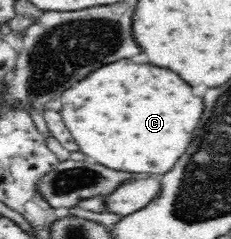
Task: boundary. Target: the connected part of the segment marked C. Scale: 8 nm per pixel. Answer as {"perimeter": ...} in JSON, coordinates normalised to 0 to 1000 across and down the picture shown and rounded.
{"perimeter":[[[528,247],[416,289],[407,305],[390,305],[390,322],[273,381],[255,418],[273,506],[346,607],[346,632],[459,703],[563,728],[736,715],[831,590],[848,523],[883,464],[874,414],[848,406],[831,364],[753,297],[632,264],[597,272],[563,247]]]}

